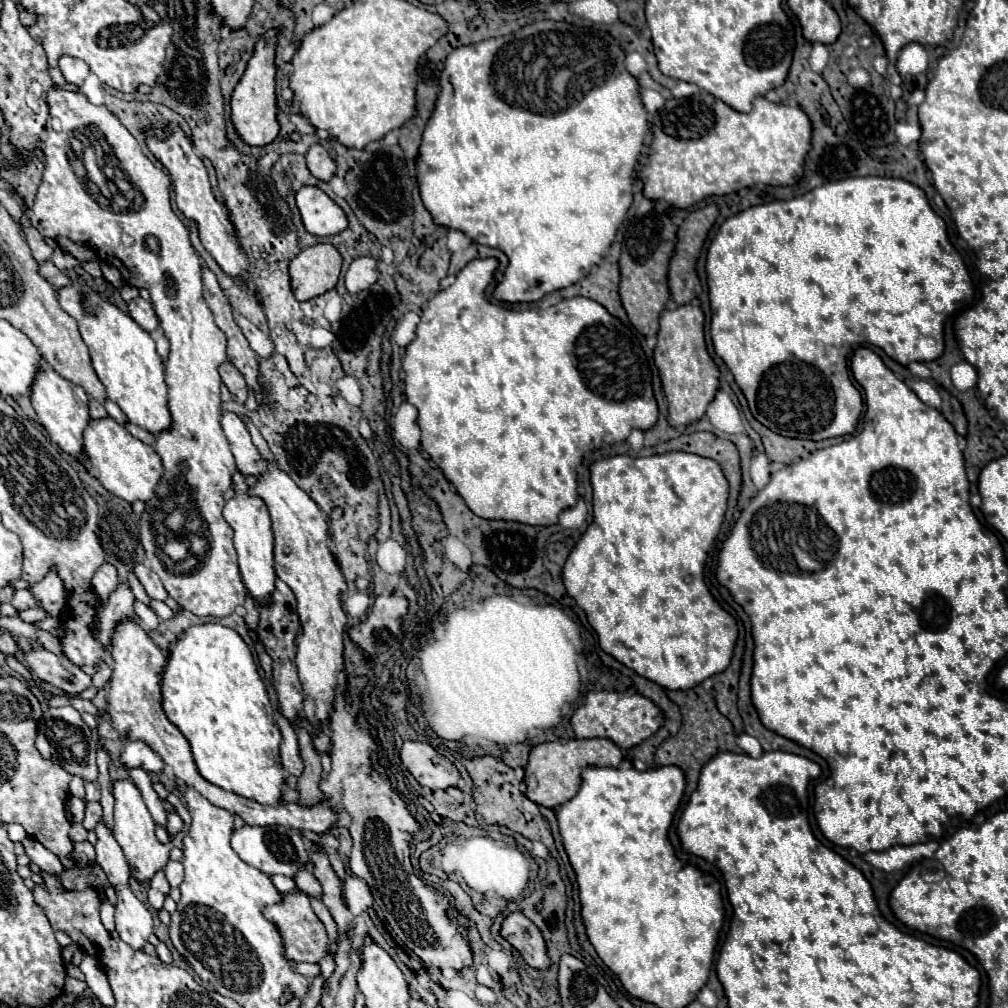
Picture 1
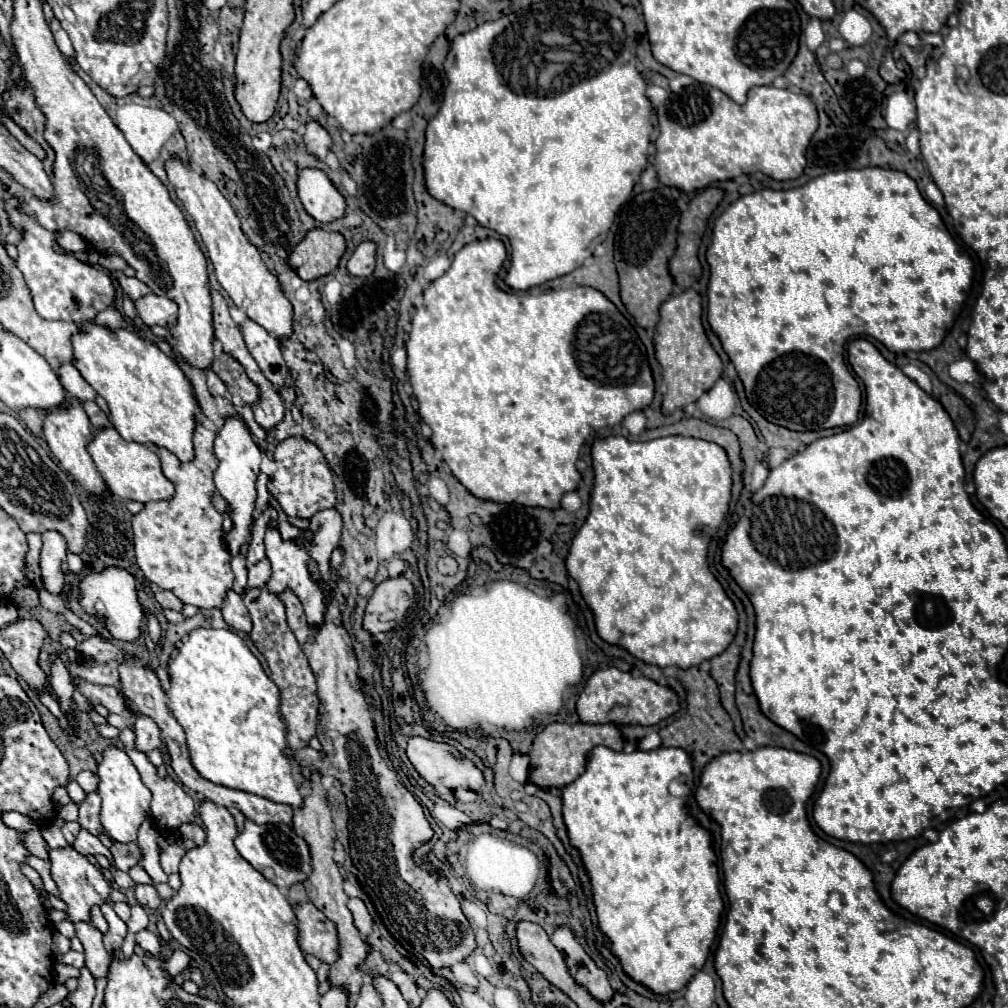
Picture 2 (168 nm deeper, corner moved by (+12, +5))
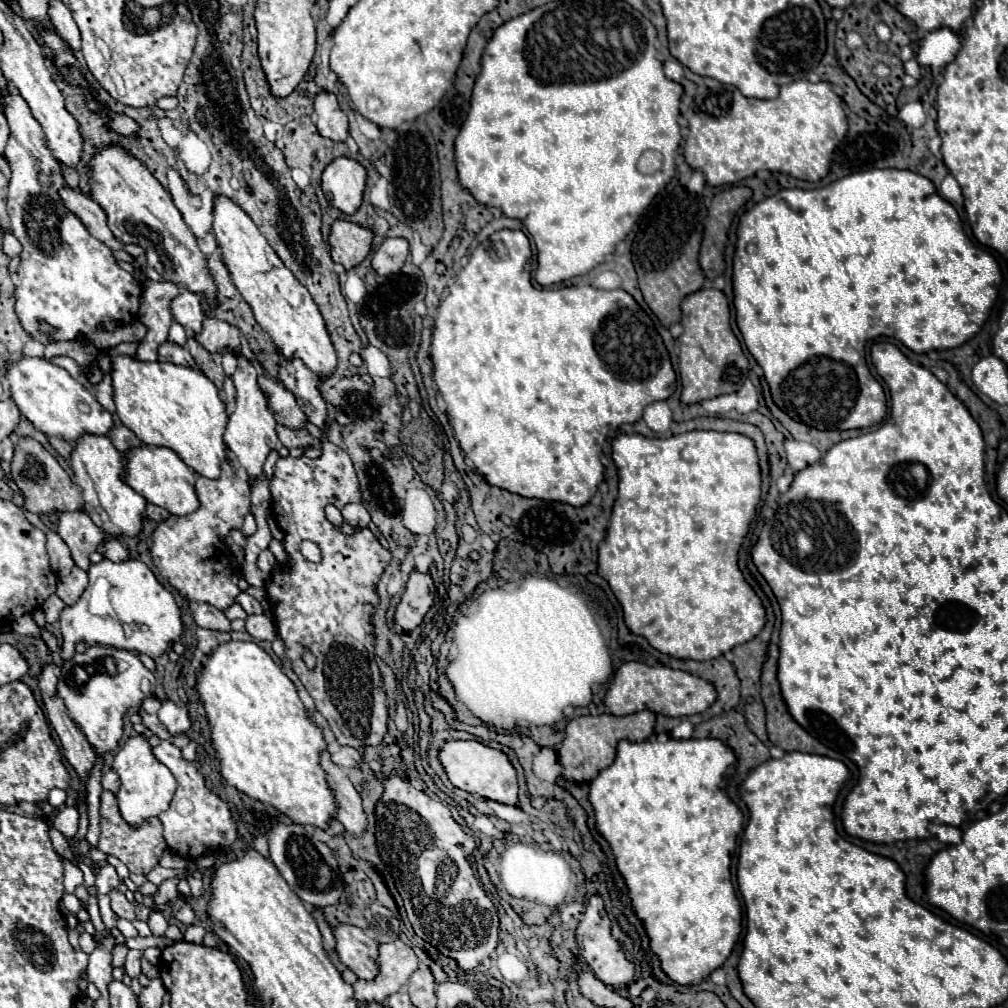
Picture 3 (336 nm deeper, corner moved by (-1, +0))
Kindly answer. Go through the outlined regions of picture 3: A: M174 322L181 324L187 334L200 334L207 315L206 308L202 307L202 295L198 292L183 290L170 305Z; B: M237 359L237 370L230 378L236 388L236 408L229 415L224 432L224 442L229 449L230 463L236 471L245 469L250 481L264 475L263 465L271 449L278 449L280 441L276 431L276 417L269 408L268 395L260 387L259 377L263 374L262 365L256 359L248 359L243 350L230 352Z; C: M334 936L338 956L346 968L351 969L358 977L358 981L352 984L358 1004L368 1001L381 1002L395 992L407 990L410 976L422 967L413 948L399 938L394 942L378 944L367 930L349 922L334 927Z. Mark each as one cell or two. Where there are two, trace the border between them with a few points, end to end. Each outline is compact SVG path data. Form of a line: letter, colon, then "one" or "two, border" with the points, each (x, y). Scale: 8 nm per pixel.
A: one
B: one
C: two, border (380, 944), (377, 956), (377, 966), (379, 969), (375, 977), (373, 979), (358, 979)

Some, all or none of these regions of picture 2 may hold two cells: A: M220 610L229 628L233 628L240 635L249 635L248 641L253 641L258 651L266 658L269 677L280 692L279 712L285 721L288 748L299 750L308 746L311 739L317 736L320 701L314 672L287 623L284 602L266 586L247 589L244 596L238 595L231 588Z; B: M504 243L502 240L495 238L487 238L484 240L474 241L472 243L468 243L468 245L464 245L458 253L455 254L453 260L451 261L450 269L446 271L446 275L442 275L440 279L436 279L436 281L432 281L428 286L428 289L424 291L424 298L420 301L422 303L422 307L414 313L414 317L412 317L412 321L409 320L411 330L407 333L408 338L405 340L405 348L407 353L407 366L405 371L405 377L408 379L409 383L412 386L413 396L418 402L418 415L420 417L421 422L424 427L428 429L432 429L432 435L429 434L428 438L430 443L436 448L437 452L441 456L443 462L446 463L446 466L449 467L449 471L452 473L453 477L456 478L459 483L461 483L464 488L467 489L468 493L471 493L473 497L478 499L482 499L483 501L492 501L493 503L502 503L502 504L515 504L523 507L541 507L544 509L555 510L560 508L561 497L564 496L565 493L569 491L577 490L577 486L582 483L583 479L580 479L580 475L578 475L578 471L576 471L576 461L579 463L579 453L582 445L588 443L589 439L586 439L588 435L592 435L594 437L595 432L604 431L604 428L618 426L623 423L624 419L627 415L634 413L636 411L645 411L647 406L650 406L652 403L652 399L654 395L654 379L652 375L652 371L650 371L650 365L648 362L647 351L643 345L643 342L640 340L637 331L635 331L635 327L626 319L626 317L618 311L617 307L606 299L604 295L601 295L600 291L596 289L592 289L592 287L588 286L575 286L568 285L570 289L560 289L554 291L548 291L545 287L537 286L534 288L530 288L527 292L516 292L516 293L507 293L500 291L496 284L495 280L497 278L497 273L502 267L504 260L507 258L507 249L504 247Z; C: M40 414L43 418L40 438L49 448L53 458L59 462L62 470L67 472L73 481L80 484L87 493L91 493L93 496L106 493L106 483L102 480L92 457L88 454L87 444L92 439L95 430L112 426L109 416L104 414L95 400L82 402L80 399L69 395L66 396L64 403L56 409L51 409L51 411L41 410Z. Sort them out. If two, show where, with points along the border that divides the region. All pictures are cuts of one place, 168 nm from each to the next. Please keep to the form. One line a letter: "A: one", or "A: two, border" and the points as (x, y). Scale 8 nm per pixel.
A: two, border (243, 596), (243, 604), (252, 623), (249, 634)
B: one
C: two, border (83, 402), (83, 408), (94, 430)

